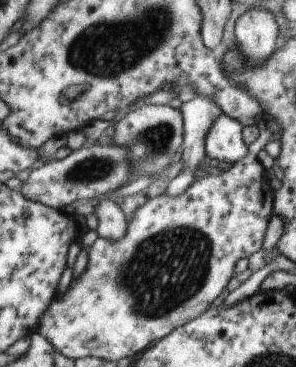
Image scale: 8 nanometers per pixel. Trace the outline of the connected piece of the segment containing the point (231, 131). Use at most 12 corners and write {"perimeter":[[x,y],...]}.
{"perimeter":[[222,112],[205,139],[207,159],[237,162],[249,154],[244,126]]}

